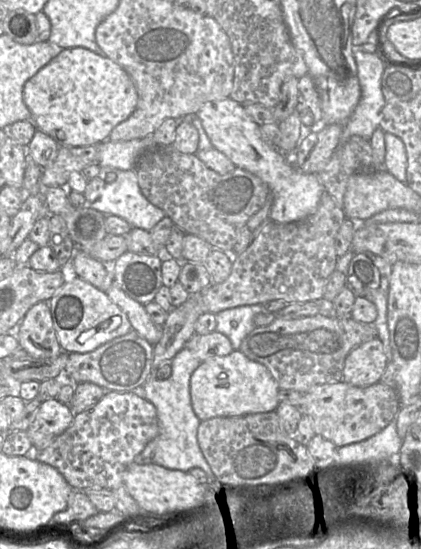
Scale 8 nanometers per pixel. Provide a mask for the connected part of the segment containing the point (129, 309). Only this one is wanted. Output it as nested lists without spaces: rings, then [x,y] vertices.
[[[115,283],[106,290],[108,298],[115,303],[127,316],[133,331],[153,346],[160,340],[161,328],[153,323],[146,313],[144,305],[129,297]]]

